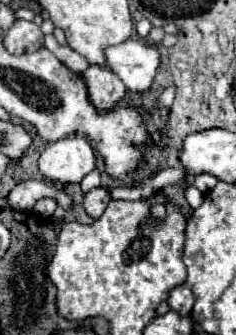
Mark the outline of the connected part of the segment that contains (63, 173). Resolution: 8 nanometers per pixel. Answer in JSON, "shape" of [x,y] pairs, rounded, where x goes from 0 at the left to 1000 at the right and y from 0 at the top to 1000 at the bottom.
{"shape":[[[263,412],[186,442],[161,478],[169,519],[212,543],[339,543],[407,501],[407,466],[364,412]]]}

